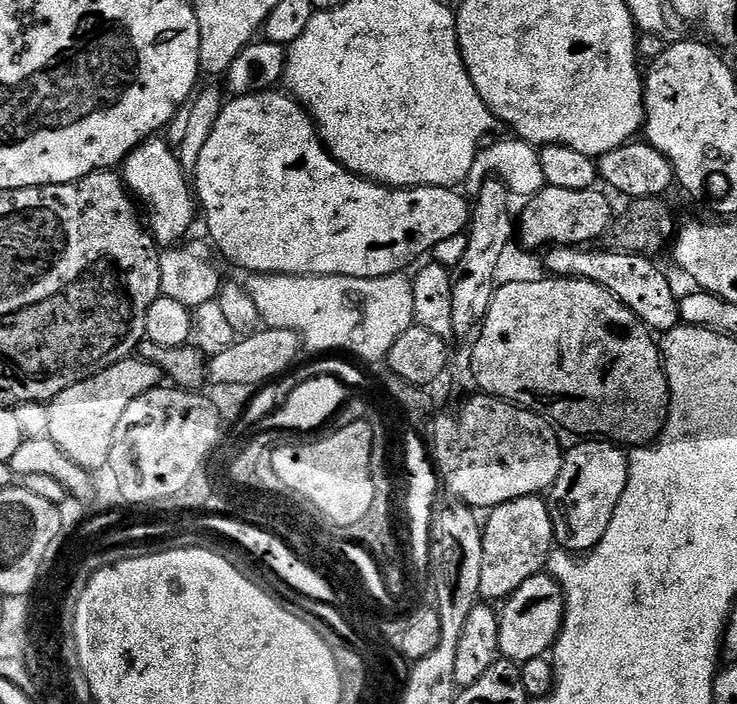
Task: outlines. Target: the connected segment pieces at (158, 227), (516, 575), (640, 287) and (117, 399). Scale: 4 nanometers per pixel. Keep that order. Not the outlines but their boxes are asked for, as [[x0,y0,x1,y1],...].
[[122,138,198,245],[479,496,555,601],[546,246,681,334],[48,358,164,470]]

